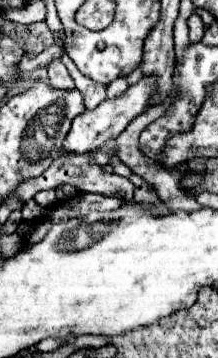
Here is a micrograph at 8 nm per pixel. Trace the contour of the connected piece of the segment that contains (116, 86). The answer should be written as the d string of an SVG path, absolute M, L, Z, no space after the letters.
M118 77L107 85L107 98L115 99L124 93L128 88L127 77Z

